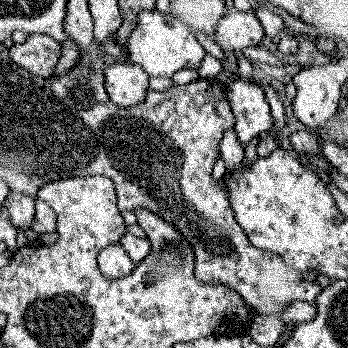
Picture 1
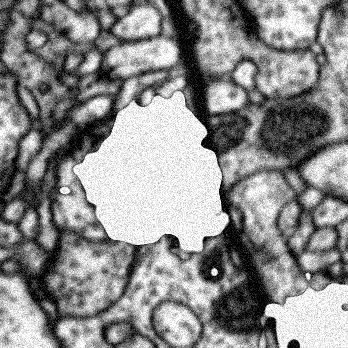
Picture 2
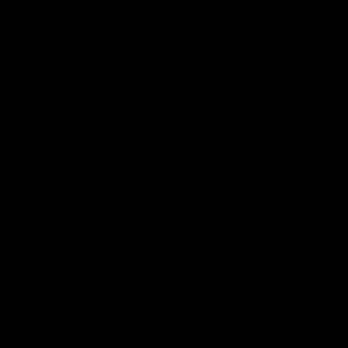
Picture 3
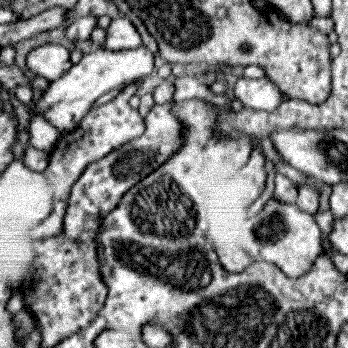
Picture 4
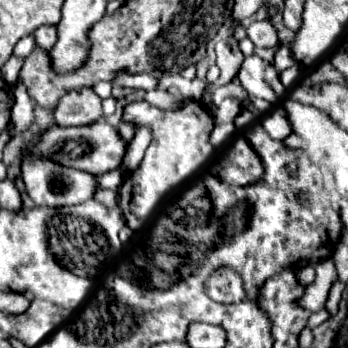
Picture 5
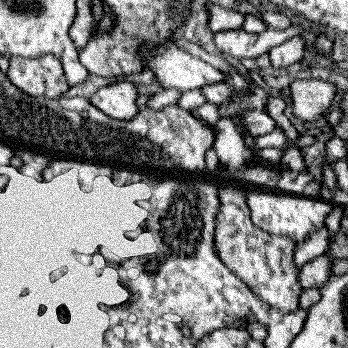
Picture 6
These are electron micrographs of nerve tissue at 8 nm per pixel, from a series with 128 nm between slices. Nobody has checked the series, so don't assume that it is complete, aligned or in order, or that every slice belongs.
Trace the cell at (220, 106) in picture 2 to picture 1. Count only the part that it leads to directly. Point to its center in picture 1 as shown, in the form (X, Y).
(127, 84)

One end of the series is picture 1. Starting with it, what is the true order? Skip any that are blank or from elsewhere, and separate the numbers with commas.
1, 6, 2, 4, 5

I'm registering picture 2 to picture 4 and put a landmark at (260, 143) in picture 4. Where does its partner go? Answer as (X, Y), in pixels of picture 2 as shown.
(245, 150)

